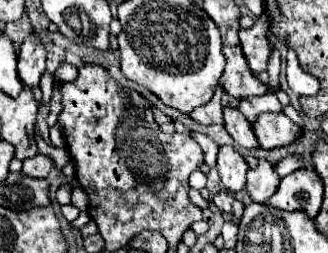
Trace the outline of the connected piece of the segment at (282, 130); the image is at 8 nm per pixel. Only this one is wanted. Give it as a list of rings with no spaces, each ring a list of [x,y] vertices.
[[[261,113],[253,123],[253,133],[265,149],[289,145],[301,133],[301,127],[283,113]]]

